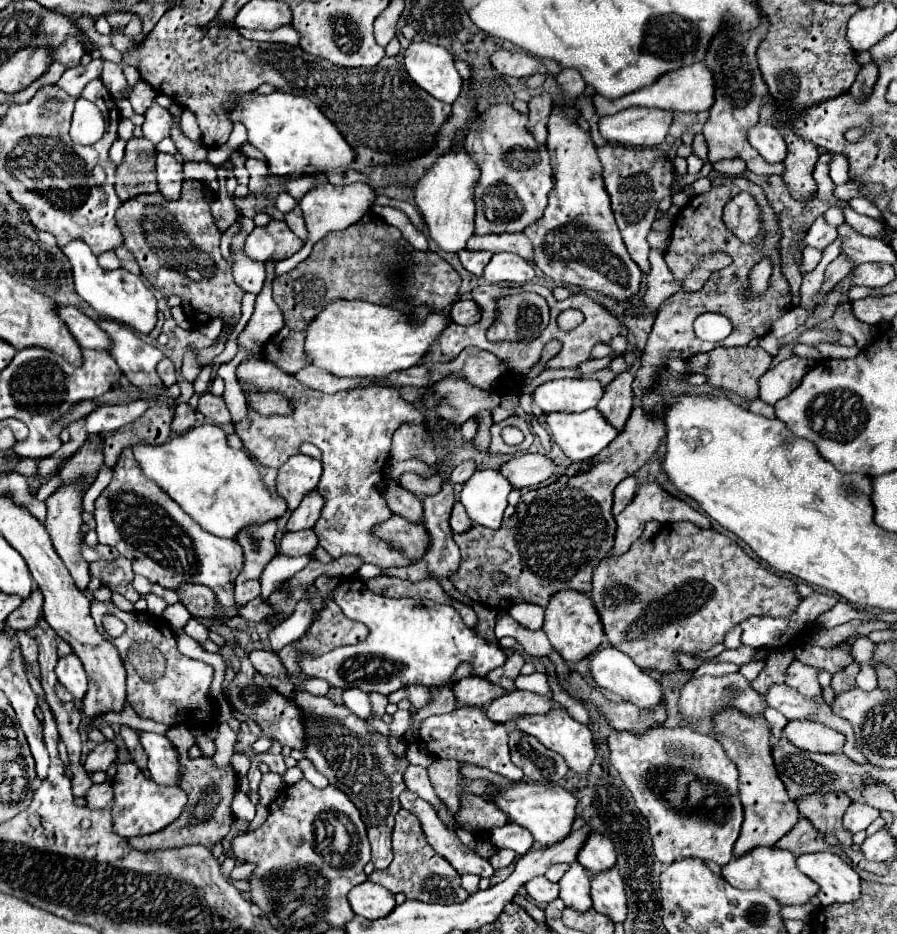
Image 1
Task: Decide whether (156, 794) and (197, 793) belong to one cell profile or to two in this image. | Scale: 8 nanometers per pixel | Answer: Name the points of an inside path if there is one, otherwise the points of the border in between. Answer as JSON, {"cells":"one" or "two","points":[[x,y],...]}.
{"cells":"two","points":[[127,839],[162,831],[162,828],[174,823],[174,820],[181,816],[182,810],[187,804],[187,794],[177,785]]}

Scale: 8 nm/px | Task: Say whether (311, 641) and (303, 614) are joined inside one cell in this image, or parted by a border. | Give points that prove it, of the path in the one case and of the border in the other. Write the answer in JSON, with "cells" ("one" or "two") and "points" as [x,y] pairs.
{"cells":"two","points":[[279,655],[288,644],[298,641],[306,634],[314,618]]}

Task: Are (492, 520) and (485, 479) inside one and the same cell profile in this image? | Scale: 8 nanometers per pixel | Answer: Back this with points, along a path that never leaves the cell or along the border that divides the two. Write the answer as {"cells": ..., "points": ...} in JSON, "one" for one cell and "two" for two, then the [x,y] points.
{"cells":"one","points":[[490,500]]}

